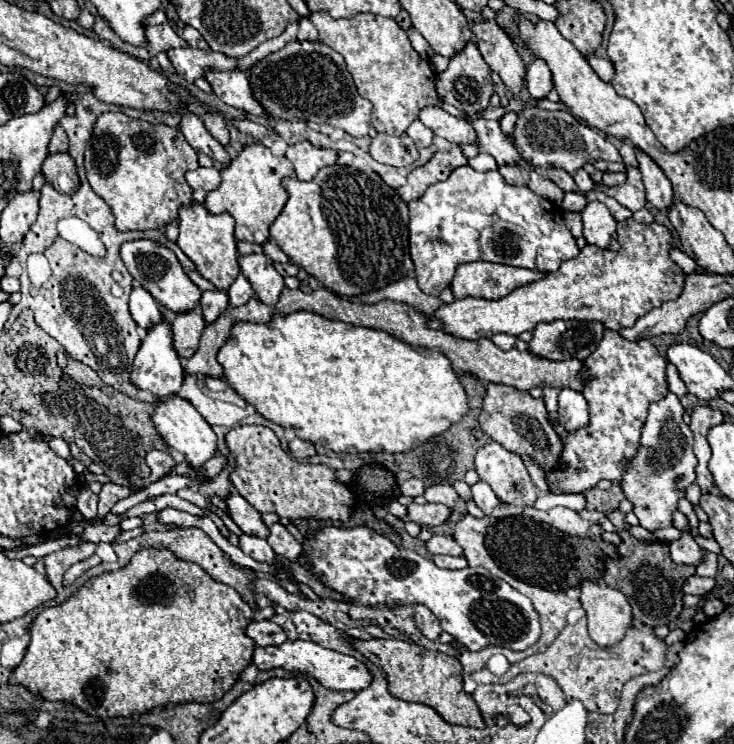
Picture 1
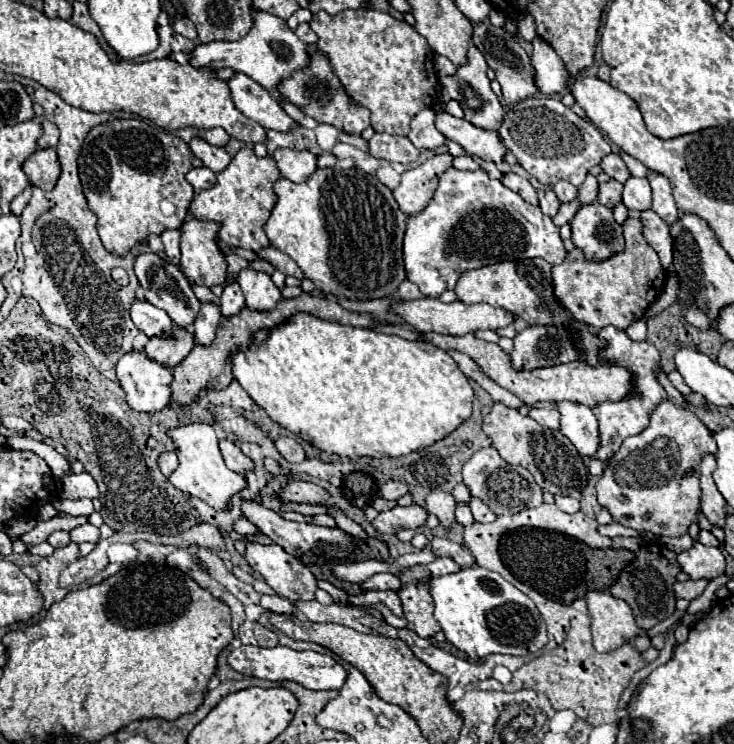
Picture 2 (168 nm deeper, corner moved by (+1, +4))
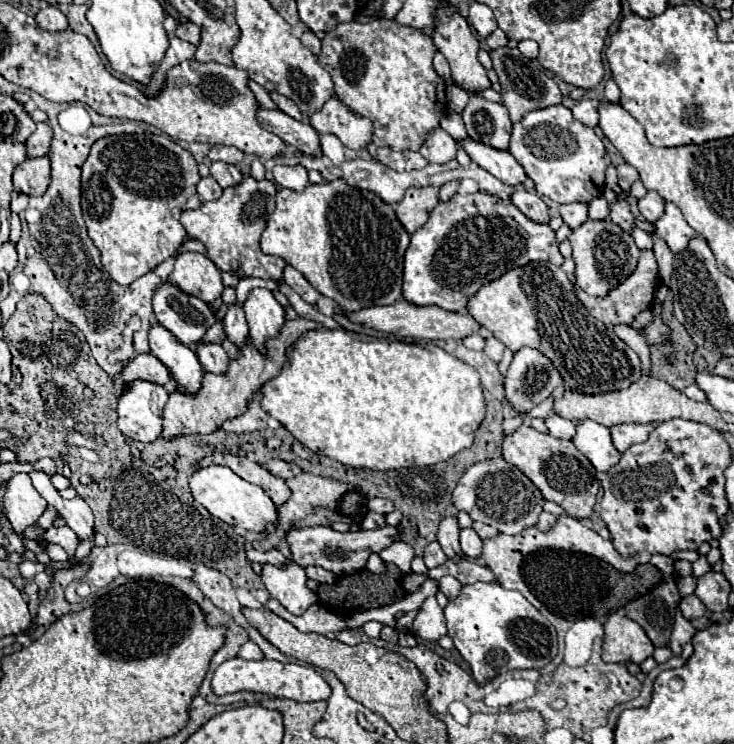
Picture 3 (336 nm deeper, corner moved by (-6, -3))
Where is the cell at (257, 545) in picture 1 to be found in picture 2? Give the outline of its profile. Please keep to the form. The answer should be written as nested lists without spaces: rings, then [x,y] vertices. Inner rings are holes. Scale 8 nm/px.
[[[250,542],[246,548],[246,562],[278,596],[294,602],[314,598],[316,578],[296,556],[284,552],[278,544],[264,546]]]

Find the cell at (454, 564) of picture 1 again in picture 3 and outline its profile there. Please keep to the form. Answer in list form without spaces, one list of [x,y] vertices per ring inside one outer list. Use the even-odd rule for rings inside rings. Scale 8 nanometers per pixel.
[[[445,575],[439,579],[439,589],[445,593],[447,599],[455,599],[455,595],[459,595],[459,589],[461,589],[461,583],[451,577],[451,575]]]

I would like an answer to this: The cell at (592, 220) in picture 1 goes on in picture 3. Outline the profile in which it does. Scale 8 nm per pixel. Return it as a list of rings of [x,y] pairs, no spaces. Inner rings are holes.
[[[587,219],[581,227],[573,229],[569,235],[571,247],[573,247],[573,259],[575,259],[575,283],[589,293],[589,295],[607,295],[611,287],[617,287],[631,271],[637,267],[639,249],[633,241],[633,237],[623,231],[619,225],[605,221],[591,221]]]

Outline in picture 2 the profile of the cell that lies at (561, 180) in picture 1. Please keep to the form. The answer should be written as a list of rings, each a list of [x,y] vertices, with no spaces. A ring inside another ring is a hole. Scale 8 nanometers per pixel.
[[[566,180],[556,182],[552,190],[554,190],[554,194],[558,196],[558,200],[560,200],[562,204],[564,204],[564,202],[572,202],[572,200],[576,200],[576,194],[578,194],[576,186],[572,186],[572,184],[566,182]]]

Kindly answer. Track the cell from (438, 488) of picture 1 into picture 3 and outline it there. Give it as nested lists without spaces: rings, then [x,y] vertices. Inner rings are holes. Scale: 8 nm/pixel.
[[[447,515],[439,523],[437,539],[449,559],[461,559],[461,547],[459,547],[459,523],[457,517]]]

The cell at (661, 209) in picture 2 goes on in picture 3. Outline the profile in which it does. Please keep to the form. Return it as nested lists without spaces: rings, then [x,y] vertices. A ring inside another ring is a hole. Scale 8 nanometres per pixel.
[[[665,201],[665,213],[655,223],[655,231],[657,231],[657,235],[661,239],[667,241],[667,245],[669,245],[669,249],[673,253],[683,251],[687,247],[689,239],[695,235],[695,231],[685,221],[681,209],[675,203],[671,203],[671,201]]]

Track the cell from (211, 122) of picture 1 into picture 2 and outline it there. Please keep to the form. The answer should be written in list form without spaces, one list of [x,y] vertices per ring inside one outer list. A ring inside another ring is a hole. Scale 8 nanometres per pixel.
[[[222,128],[206,130],[206,132],[202,134],[202,138],[204,138],[208,144],[212,144],[212,146],[220,146],[220,148],[224,148],[224,146],[226,146],[226,142],[230,140],[230,136],[228,136]]]

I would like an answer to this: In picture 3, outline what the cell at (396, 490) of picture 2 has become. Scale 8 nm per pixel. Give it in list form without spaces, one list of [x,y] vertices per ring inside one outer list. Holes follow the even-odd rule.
[[[369,499],[369,501],[367,501],[367,507],[369,507],[371,511],[383,513],[383,515],[387,515],[387,513],[391,513],[391,511],[395,509],[393,501],[389,501],[389,499]]]

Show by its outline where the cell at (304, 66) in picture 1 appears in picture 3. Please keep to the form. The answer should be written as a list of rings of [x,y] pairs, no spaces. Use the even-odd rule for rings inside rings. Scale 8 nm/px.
[[[331,97],[321,111],[309,115],[309,123],[319,133],[333,133],[341,139],[343,145],[351,149],[367,147],[373,135],[373,121],[361,115],[355,115],[347,109],[337,97]]]

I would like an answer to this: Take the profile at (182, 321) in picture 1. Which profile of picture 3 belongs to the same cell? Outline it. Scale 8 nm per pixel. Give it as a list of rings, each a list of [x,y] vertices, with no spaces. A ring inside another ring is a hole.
[[[151,353],[137,355],[133,361],[129,361],[129,365],[121,371],[121,377],[123,377],[123,389],[127,389],[127,383],[131,383],[135,379],[159,383],[159,385],[167,387],[167,391],[175,389],[175,379],[173,379],[171,371]]]

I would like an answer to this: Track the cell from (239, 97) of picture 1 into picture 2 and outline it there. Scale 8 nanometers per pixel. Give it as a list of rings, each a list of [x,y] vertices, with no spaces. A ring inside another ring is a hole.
[[[236,74],[232,80],[228,80],[228,86],[232,90],[232,100],[236,108],[266,130],[290,132],[296,126],[296,122],[268,94],[268,90],[260,88],[260,84],[256,84],[252,78]]]

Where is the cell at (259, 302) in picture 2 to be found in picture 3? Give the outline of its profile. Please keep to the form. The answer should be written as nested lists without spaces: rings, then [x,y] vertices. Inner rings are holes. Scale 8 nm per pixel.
[[[251,289],[243,309],[247,315],[249,337],[255,339],[259,347],[263,347],[267,337],[279,335],[279,327],[285,323],[285,309],[269,289]]]

